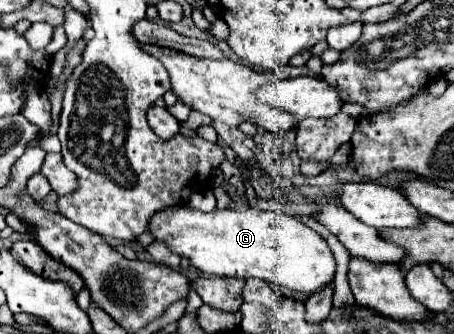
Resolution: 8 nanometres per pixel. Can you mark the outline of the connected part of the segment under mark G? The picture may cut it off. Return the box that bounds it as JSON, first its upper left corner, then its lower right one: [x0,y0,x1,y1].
[147,205,335,293]

